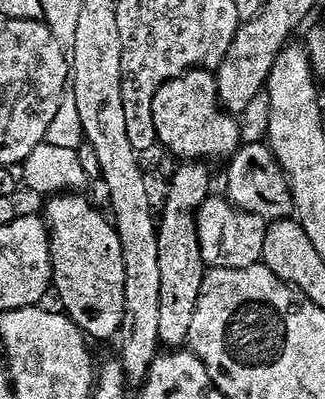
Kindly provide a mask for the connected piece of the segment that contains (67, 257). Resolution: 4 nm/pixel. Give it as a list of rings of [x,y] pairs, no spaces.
[[[68,192],[62,196],[55,196],[50,199],[51,202],[47,206],[47,214],[45,213],[45,221],[49,227],[51,236],[51,276],[53,279],[54,293],[59,293],[59,302],[62,313],[71,318],[79,326],[79,329],[87,335],[88,339],[95,340],[95,338],[111,338],[120,333],[123,329],[123,321],[125,320],[125,256],[121,252],[121,240],[119,234],[115,230],[114,225],[109,221],[108,215],[102,214],[99,210],[94,210],[85,199],[79,198],[83,196],[76,196],[74,193]]]

